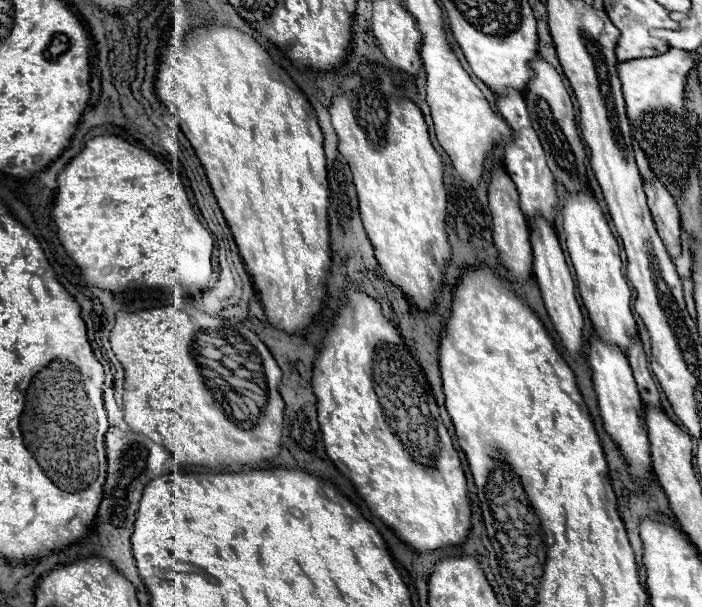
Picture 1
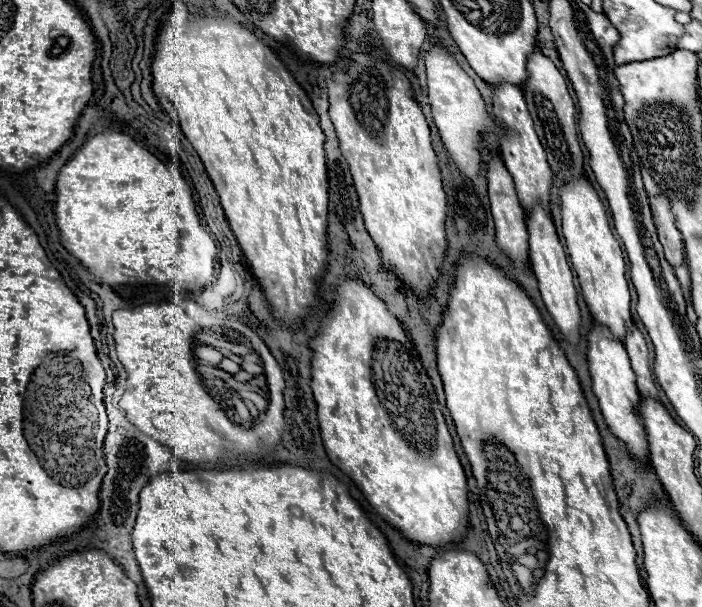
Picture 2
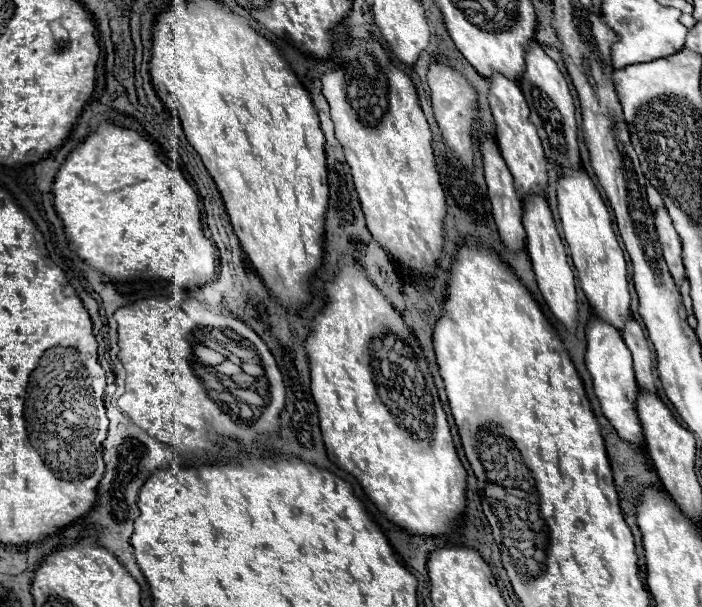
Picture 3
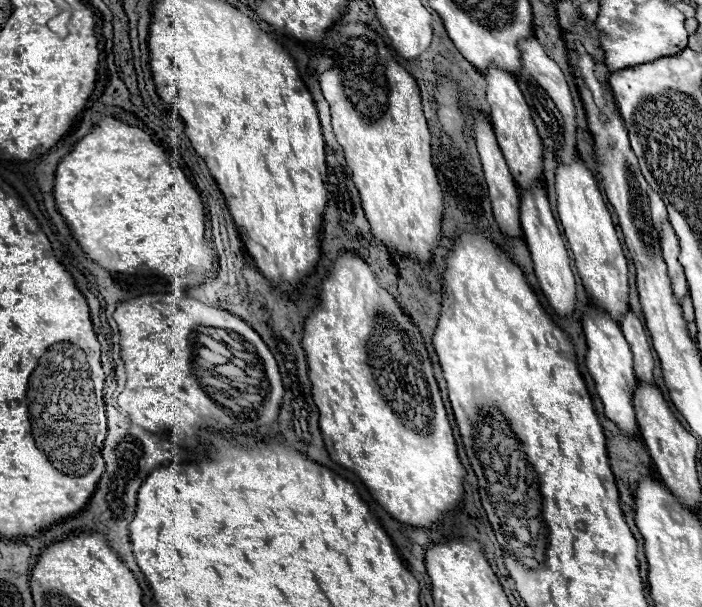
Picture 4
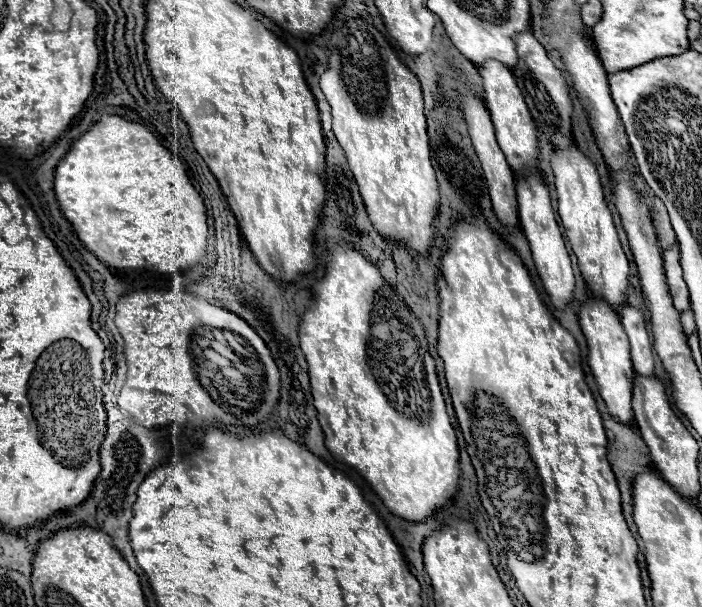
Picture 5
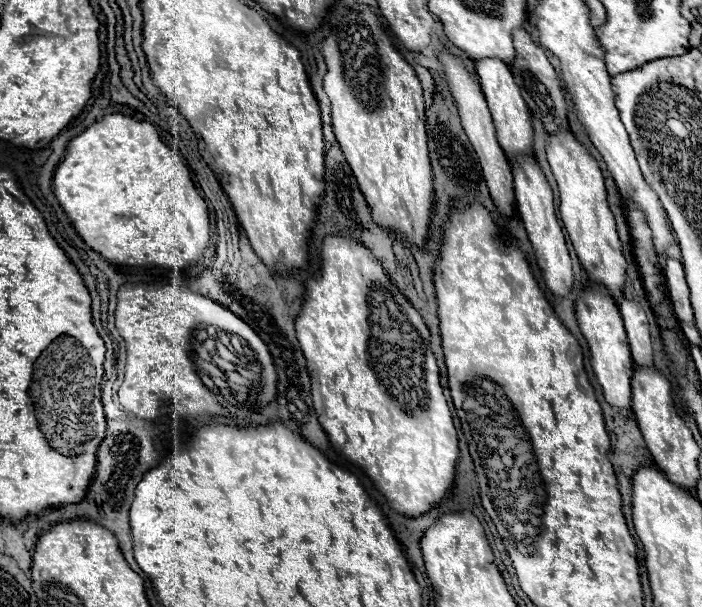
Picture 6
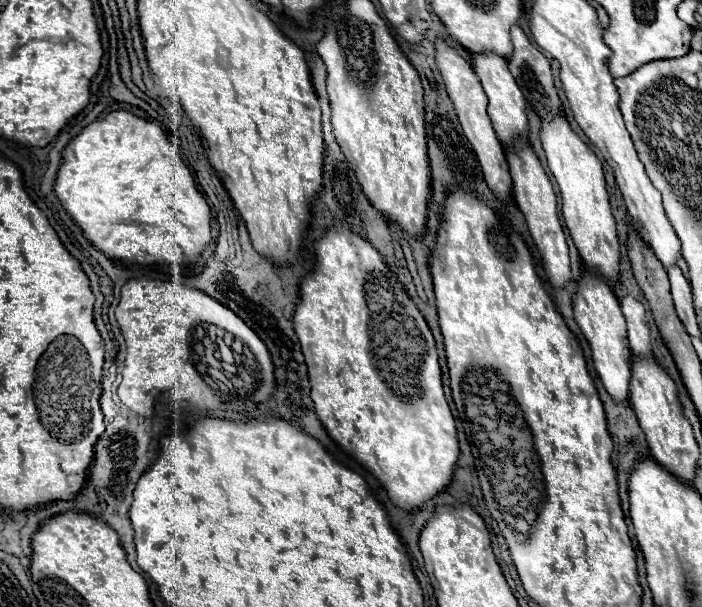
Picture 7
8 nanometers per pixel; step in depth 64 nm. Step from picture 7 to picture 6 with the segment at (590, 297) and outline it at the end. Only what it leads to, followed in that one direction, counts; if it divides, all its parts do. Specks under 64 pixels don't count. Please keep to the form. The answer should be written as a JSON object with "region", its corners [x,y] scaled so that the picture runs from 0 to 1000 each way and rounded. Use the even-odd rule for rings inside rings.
{"region":[[[835,471],[829,488],[821,494],[821,524],[823,537],[840,570],[840,600],[849,616],[852,633],[858,636],[863,662],[877,672],[883,682],[897,682],[897,623],[903,616],[903,596],[897,586],[895,557],[889,547],[889,530],[880,514],[877,498],[855,471]]]}

